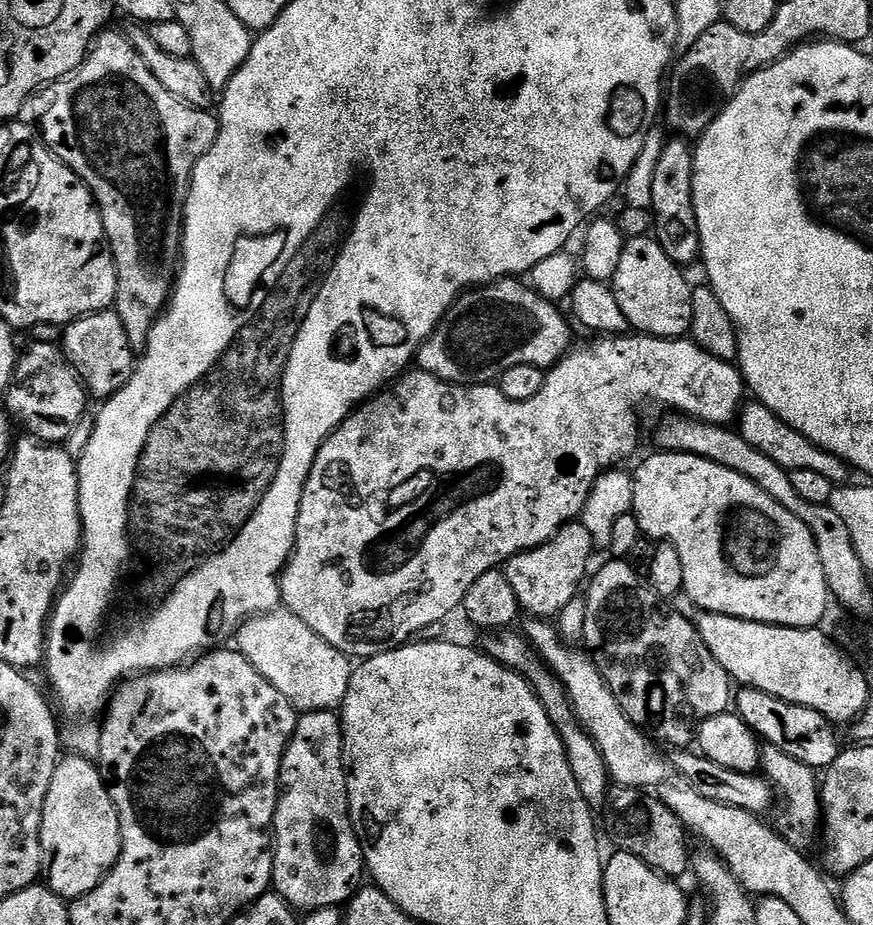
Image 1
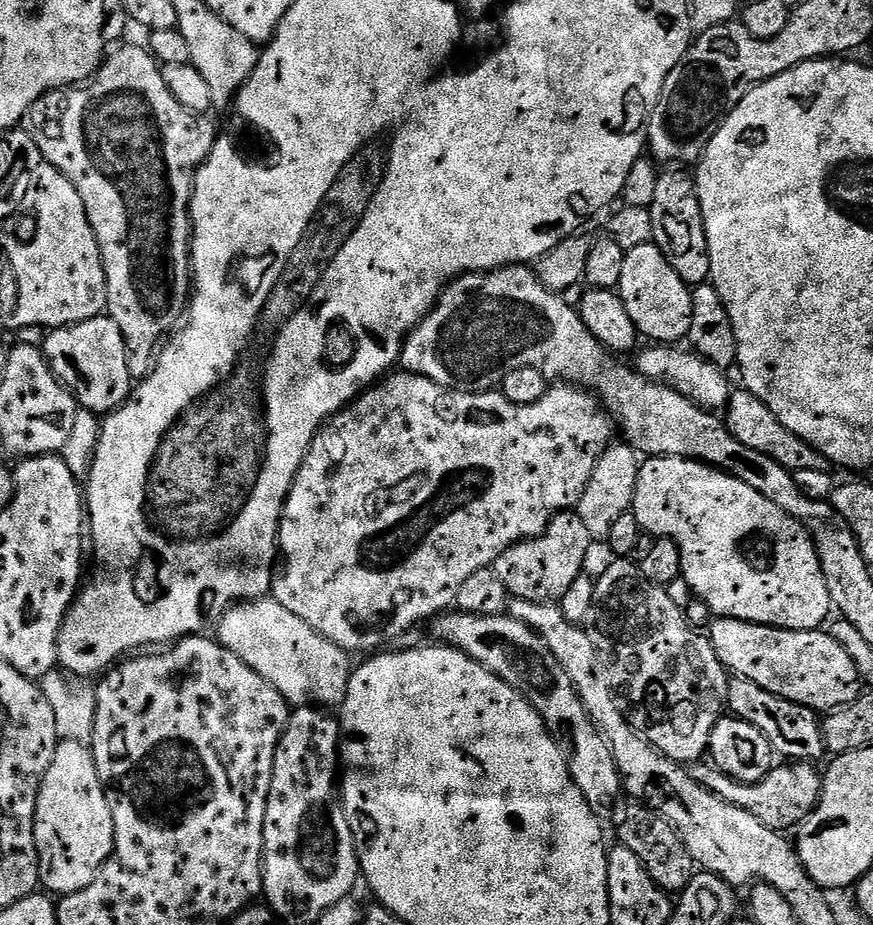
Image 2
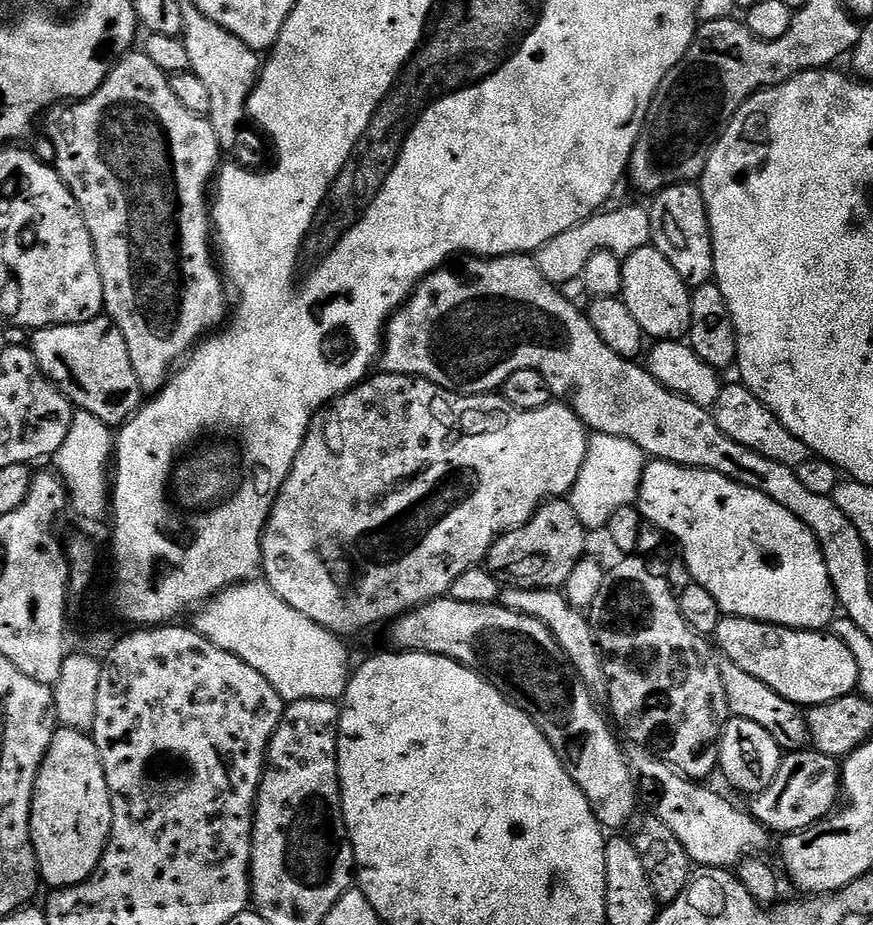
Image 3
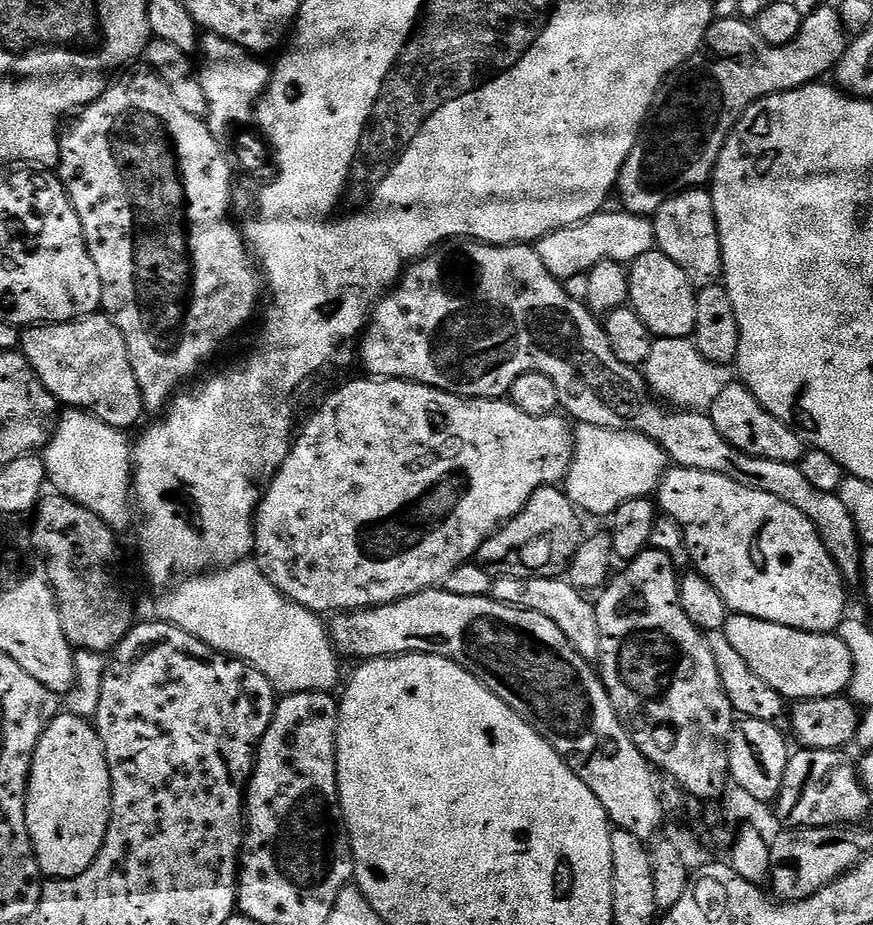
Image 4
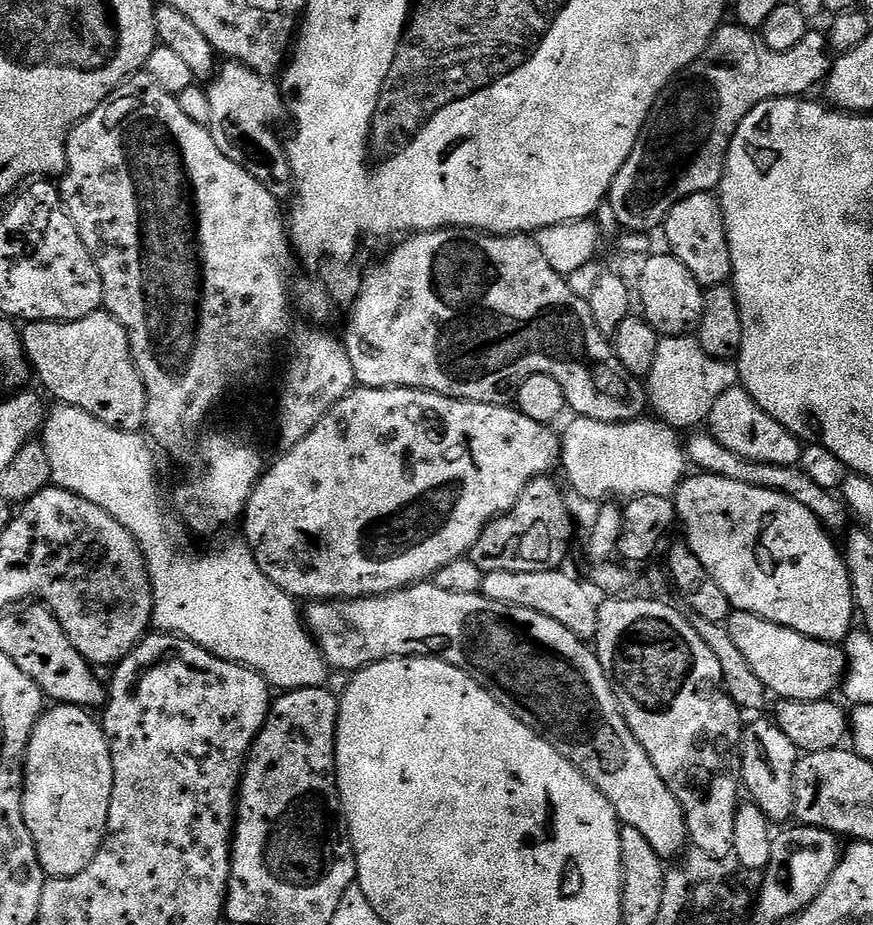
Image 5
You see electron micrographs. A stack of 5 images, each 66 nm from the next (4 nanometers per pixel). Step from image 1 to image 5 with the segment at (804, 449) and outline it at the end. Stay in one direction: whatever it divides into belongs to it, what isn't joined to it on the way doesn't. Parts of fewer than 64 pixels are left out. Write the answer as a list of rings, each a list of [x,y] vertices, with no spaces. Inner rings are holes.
[[[742,386],[732,387],[717,398],[707,418],[706,428],[719,444],[726,446],[726,450],[747,460],[787,468],[799,465],[802,447],[800,437],[786,430],[782,422],[770,418],[770,414],[766,414],[762,406],[758,406],[758,402],[754,402],[754,398],[750,398],[750,394]]]

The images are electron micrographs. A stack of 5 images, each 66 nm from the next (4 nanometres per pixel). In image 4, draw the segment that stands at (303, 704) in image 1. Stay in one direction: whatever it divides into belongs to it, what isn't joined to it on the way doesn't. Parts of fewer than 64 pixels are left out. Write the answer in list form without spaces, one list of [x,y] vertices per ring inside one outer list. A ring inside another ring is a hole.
[[[241,562],[230,568],[193,574],[165,592],[168,593],[156,604],[161,621],[194,634],[194,638],[225,656],[246,661],[266,674],[277,693],[331,693],[332,687],[341,683],[342,660],[332,646],[325,621],[323,624],[317,613],[282,595],[255,563]]]

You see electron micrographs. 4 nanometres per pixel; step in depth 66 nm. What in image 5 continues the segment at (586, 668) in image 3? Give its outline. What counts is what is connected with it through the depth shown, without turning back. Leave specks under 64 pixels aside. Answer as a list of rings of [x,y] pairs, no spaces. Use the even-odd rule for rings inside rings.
[[[550,567],[537,572],[494,570],[484,574],[480,592],[494,602],[546,614],[546,618],[554,618],[554,622],[562,622],[562,626],[566,626],[566,630],[570,630],[570,634],[574,634],[579,640],[595,641],[598,626],[597,601],[592,601],[588,597],[587,590],[570,573],[564,571]]]

